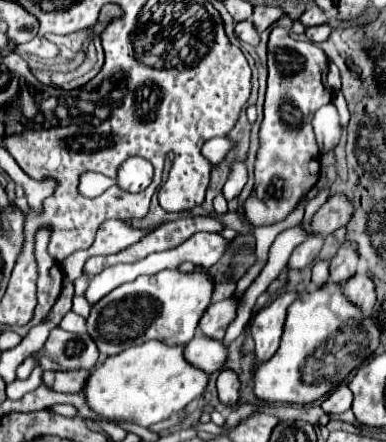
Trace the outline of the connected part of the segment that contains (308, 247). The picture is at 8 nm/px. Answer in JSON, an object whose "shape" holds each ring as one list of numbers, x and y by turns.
{"shape":[[309,236,309,238,305,238,305,242,301,242,293,250,293,254,289,258,289,270,301,270,301,268,313,264,313,260,317,258,321,246,323,246,323,238,321,236]]}

